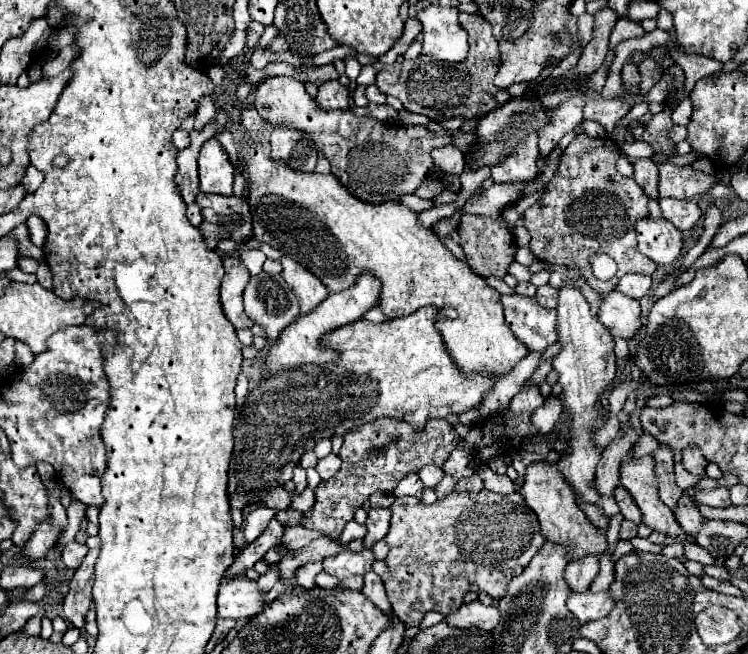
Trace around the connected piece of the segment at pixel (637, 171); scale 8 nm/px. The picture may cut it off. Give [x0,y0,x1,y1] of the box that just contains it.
[632,158,658,198]

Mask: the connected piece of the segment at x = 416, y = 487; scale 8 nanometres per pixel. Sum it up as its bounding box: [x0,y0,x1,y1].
[394,474,424,498]

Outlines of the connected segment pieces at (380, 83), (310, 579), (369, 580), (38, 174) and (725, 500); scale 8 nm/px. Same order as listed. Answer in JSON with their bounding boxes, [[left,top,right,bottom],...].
[[376,16,510,120],[296,562,322,588],[362,572,392,610],[21,165,44,194],[692,488,732,508]]

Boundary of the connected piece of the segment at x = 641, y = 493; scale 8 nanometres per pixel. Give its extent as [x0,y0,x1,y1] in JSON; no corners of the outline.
[620,454,694,542]

